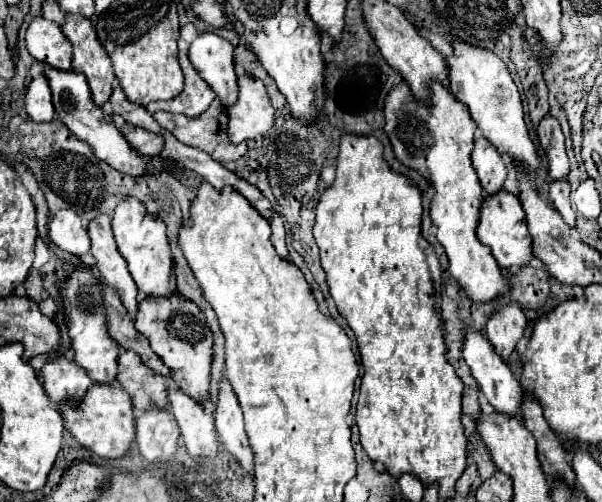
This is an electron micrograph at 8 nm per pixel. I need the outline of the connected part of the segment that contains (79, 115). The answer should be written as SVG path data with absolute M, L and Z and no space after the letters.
M42 65L42 73L48 79L48 85L52 89L52 103L54 109L60 117L60 121L82 141L86 141L92 151L96 153L98 159L106 161L108 165L112 165L114 169L122 171L122 173L130 173L132 177L140 177L144 175L144 171L148 169L148 159L140 157L136 151L132 151L132 147L128 145L128 141L124 141L124 135L112 125L112 117L108 113L104 113L102 107L96 107L92 103L90 97L90 89L86 83L86 77L82 73L74 73L74 71L60 71L54 69L50 65Z

